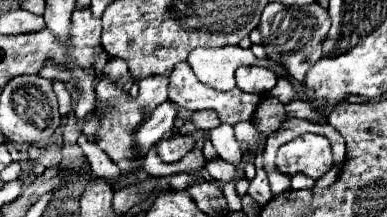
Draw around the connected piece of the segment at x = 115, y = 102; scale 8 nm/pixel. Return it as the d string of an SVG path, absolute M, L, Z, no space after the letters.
M105 74L99 76L99 84L97 84L97 96L99 96L99 104L97 108L105 110L105 118L101 128L97 130L97 140L99 140L99 148L107 152L107 156L121 168L121 172L133 172L137 168L141 168L141 162L135 160L137 152L133 146L133 132L135 128L141 124L141 120L145 120L161 102L168 100L168 77L161 75L152 75L140 80L140 96L135 98L129 96L129 92L125 92L123 88L117 86L117 82L109 82L109 78Z

